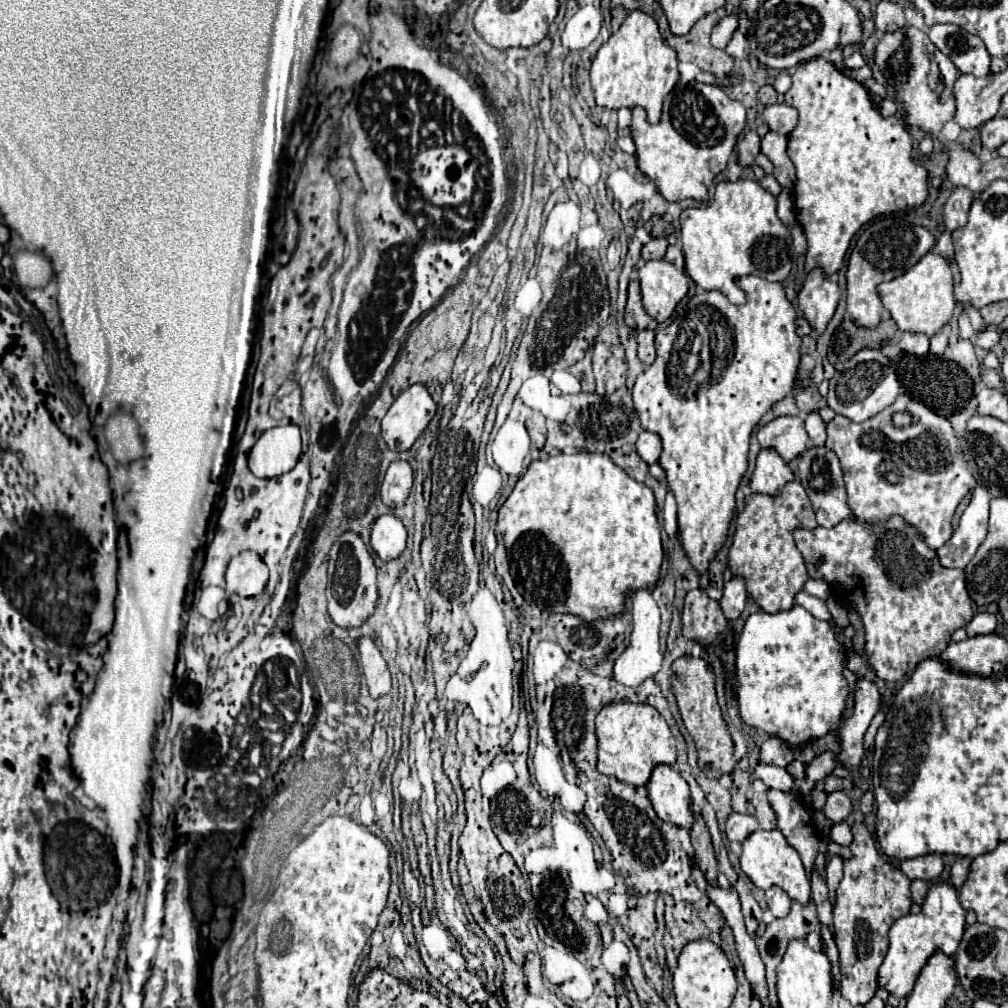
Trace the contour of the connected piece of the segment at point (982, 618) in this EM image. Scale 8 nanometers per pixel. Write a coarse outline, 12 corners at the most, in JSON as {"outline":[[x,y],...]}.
{"outline":[[989,612],[975,614],[965,624],[967,636],[991,634],[997,618]]}

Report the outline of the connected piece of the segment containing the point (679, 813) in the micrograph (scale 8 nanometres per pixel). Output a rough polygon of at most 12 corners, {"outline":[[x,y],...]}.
{"outline":[[671,766],[647,784],[661,820],[693,826],[689,784]]}

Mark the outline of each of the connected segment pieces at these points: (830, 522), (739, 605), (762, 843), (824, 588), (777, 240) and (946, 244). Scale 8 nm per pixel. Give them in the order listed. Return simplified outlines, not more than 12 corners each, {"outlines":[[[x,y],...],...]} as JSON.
{"outlines":[[[833,450],[799,454],[799,482],[817,514],[833,528],[853,518]],[[745,580],[725,582],[719,600],[727,620],[737,620],[747,602]],[[779,830],[743,842],[741,868],[763,890],[811,902],[805,866]],[[809,578],[804,590],[823,600],[830,596],[825,581]],[[757,180],[719,182],[681,214],[685,270],[745,304],[743,276],[783,282],[795,256]],[[941,232],[933,252],[953,262],[951,232]]]}

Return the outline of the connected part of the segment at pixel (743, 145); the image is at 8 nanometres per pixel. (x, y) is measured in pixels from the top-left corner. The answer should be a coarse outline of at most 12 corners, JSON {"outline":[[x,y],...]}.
{"outline":[[749,130],[737,144],[739,166],[753,166],[759,136]]}

